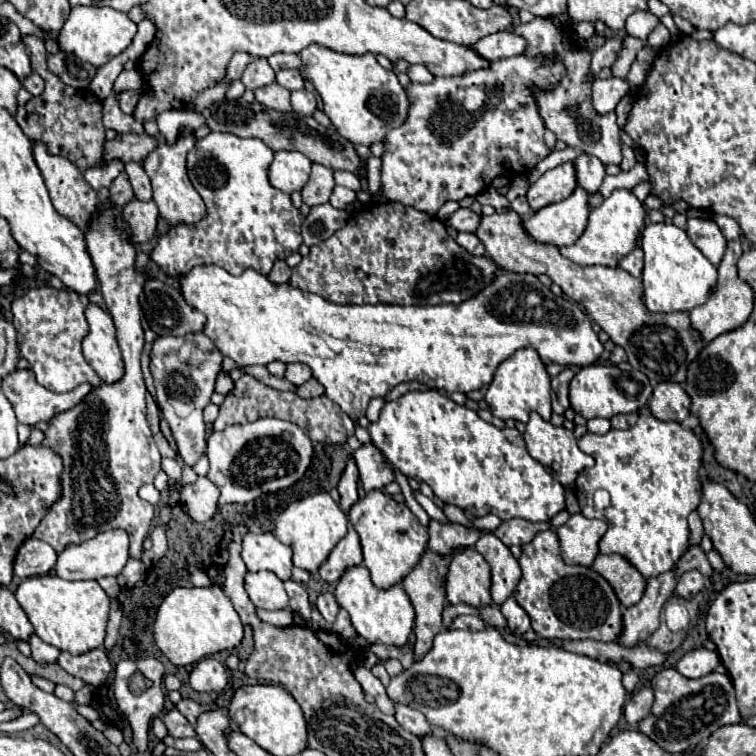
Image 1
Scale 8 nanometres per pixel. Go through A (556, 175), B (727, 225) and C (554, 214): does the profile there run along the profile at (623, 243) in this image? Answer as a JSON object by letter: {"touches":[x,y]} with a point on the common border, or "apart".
{"A":"apart","B":"apart","C":{"touches":[580,235]}}

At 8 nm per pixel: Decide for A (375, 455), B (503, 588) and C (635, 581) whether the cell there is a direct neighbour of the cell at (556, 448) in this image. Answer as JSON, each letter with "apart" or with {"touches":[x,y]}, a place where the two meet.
{"A":"apart","B":"apart","C":"apart"}

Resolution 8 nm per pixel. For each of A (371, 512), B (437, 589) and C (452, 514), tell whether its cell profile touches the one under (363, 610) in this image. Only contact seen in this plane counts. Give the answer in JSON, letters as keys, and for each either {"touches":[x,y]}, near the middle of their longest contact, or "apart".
{"A":{"touches":[374,583]},"B":{"touches":[411,603]},"C":"apart"}

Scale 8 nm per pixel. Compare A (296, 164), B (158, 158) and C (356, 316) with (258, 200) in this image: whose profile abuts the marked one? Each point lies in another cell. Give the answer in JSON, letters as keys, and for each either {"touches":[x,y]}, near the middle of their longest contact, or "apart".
{"A":{"touches":[270,182]},"B":{"touches":[194,190]},"C":{"touches":[225,269]}}

